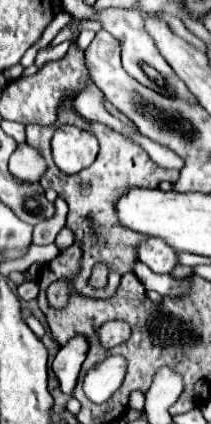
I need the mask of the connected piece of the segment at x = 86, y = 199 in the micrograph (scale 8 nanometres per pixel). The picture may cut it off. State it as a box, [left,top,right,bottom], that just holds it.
[27,96,179,308]

